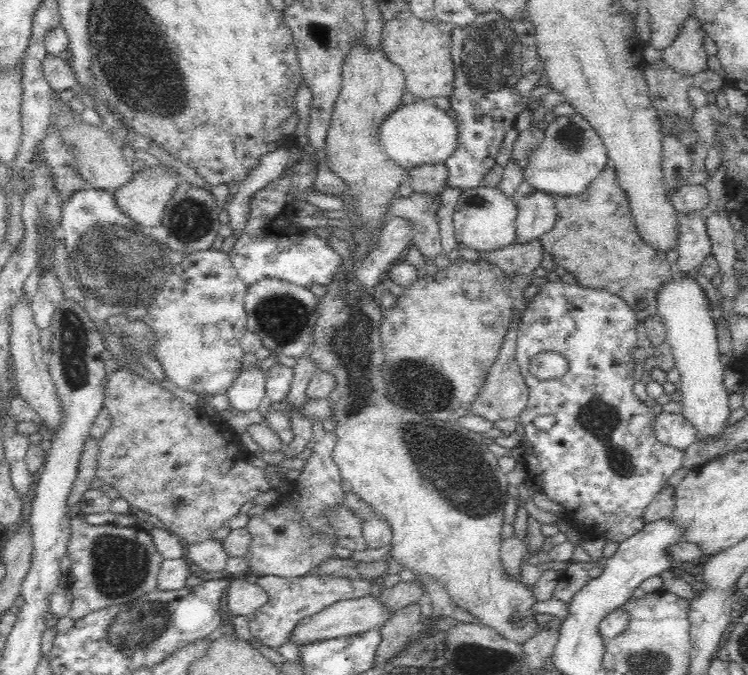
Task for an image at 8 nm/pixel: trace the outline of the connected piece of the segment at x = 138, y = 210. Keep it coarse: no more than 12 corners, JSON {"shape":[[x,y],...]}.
{"shape":[[160,163],[113,195],[142,229],[161,225],[182,180]]}

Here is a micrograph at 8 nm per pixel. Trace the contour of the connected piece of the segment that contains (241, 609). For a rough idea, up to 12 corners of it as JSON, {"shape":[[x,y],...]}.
{"shape":[[232,578],[225,598],[235,616],[258,613],[269,600],[257,583]]}

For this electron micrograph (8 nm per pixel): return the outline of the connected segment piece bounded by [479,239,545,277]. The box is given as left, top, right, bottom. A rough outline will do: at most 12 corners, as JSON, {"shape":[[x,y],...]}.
{"shape":[[541,240],[479,252],[506,277],[528,275],[540,267]]}

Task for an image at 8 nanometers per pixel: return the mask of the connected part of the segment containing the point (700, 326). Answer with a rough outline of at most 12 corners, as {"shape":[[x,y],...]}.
{"shape":[[692,275],[657,292],[696,440],[728,428],[715,312]]}

